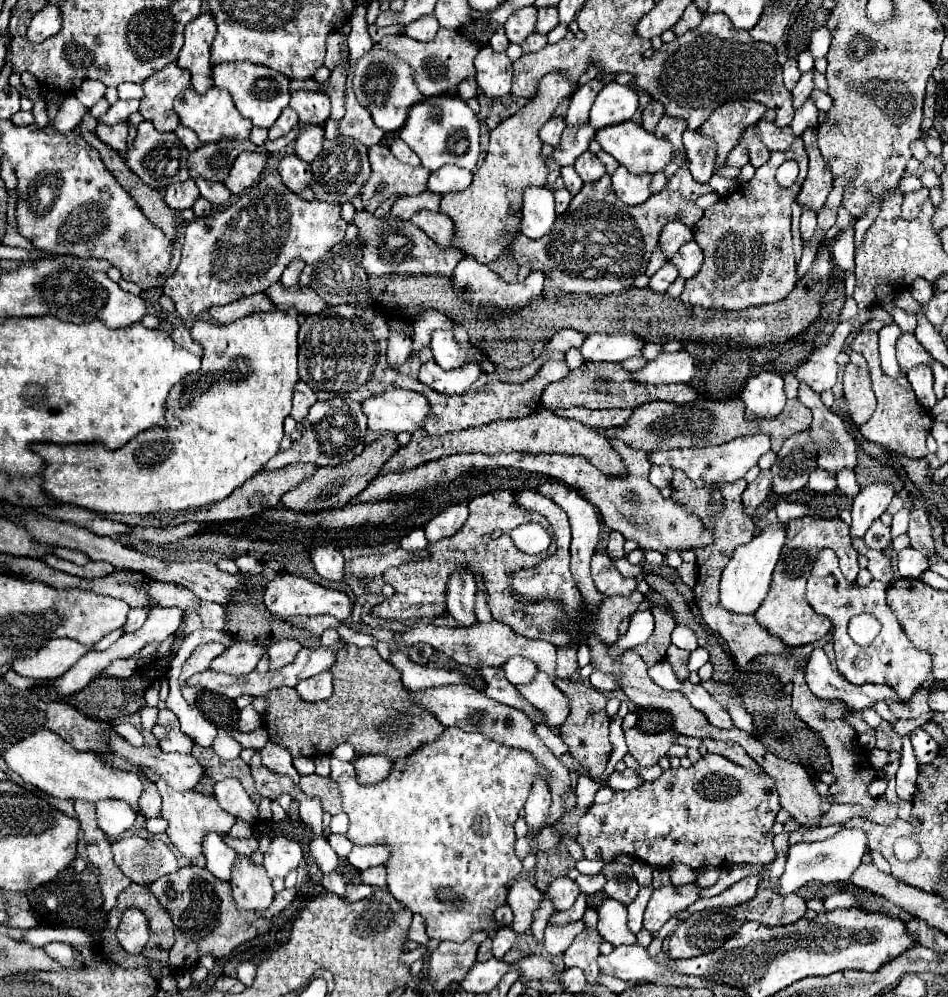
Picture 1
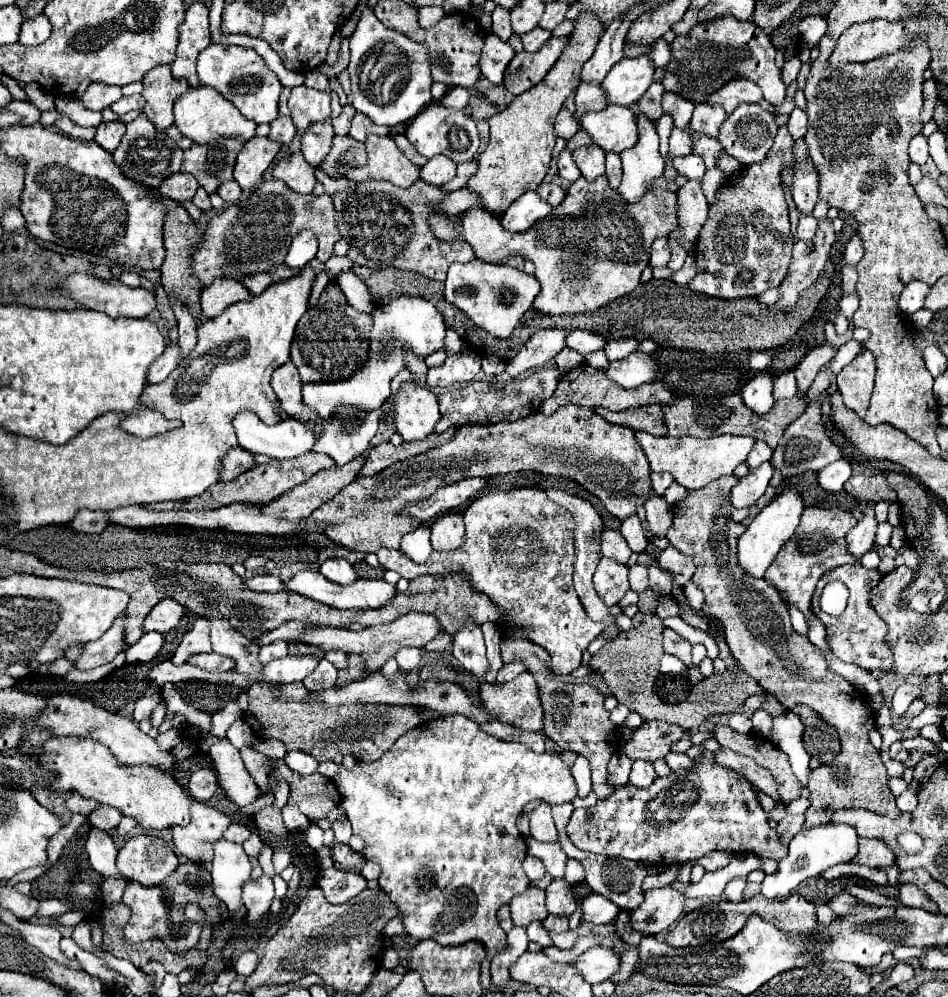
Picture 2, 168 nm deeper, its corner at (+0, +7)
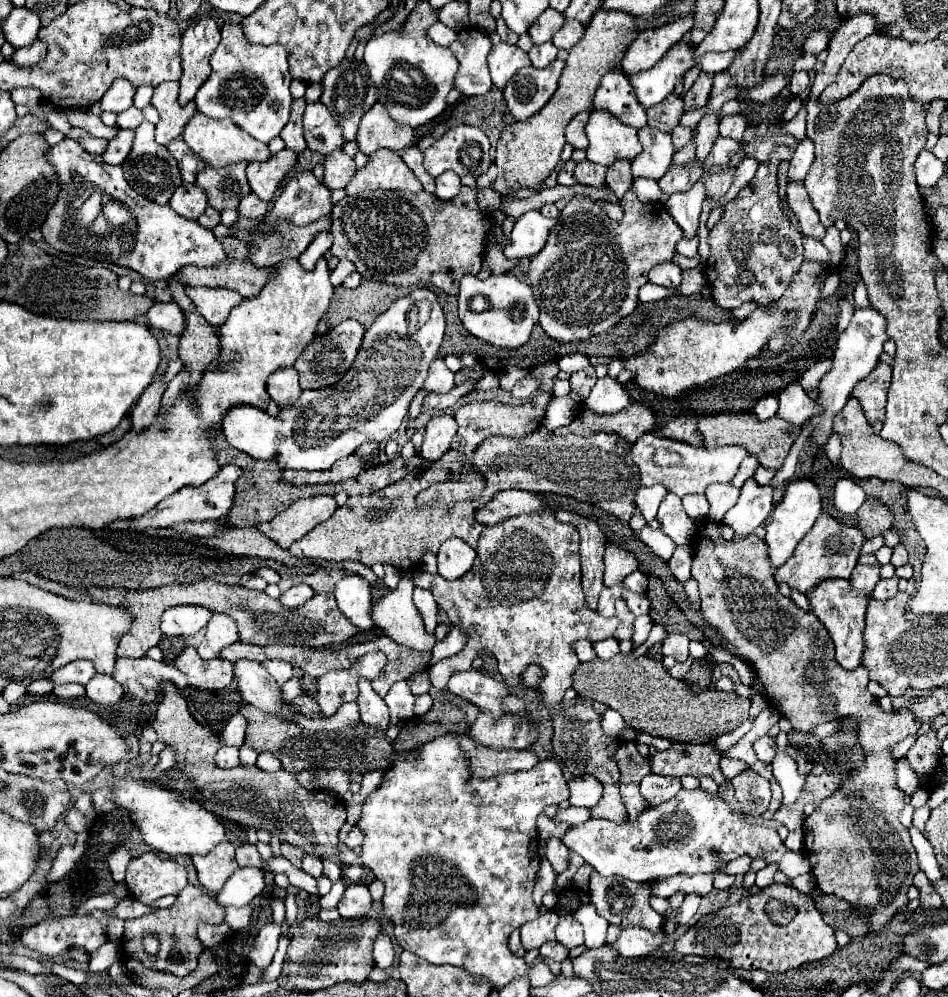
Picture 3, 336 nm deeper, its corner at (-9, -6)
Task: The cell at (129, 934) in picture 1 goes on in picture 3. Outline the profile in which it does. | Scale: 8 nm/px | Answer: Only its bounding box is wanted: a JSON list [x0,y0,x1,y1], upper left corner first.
[122,884,224,976]

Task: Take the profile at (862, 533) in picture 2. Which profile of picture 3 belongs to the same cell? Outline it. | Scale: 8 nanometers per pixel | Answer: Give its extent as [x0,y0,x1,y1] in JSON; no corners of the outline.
[850,564,880,596]

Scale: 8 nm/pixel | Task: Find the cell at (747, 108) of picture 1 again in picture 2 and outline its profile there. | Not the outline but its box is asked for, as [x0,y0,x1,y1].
[707,79,763,115]

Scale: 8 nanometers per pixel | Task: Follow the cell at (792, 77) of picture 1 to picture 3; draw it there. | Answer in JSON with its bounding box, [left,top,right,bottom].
[790,72,810,96]

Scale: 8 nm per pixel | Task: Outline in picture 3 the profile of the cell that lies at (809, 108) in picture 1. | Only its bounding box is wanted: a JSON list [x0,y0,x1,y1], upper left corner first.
[788,138,814,182]

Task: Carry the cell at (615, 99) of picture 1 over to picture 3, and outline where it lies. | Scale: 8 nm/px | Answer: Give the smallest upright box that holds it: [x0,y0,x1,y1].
[630,42,694,108]

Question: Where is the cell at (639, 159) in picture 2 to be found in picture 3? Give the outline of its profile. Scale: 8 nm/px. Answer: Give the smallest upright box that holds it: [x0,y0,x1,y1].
[632,126,674,180]

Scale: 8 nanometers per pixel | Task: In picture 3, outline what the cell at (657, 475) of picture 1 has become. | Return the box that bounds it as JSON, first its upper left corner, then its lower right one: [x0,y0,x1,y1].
[656,494,696,544]

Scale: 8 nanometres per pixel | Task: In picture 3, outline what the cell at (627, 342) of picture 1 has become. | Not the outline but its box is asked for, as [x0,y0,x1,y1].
[558,354,590,374]

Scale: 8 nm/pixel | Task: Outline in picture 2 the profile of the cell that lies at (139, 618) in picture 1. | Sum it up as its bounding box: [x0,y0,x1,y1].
[75,611,127,669]

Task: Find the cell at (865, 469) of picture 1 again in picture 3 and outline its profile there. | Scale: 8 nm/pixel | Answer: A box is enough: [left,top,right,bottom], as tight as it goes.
[856,498,894,540]

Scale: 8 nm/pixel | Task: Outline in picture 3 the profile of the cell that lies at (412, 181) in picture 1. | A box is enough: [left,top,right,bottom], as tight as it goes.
[346,150,422,194]

